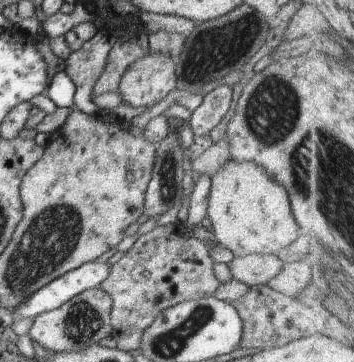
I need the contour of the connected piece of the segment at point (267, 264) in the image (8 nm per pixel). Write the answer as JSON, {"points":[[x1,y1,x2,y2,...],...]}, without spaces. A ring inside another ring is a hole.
{"points":[[251,254,243,257,233,257,226,265,231,278,257,288,266,283,282,268,285,257,276,255]]}

